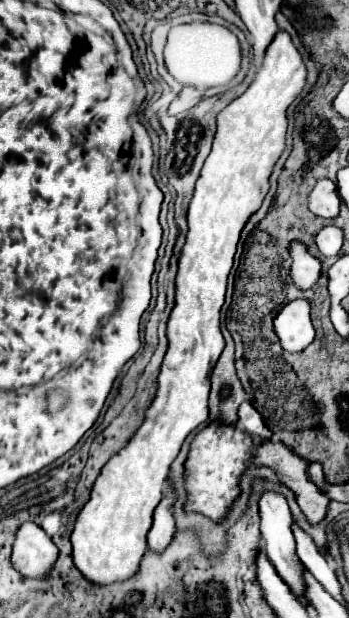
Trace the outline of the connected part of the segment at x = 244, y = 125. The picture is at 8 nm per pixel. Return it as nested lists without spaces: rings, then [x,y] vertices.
[[[277,31],[263,63],[243,95],[217,115],[217,135],[209,159],[197,179],[189,203],[189,233],[179,259],[177,297],[167,323],[169,349],[159,373],[159,389],[149,413],[131,443],[113,455],[97,477],[89,503],[81,509],[71,533],[73,561],[93,585],[131,579],[147,551],[153,511],[163,499],[163,483],[185,437],[207,419],[209,373],[225,341],[221,335],[221,307],[227,275],[233,267],[237,241],[249,217],[269,193],[269,177],[285,149],[287,109],[307,85],[307,67],[287,31]]]

